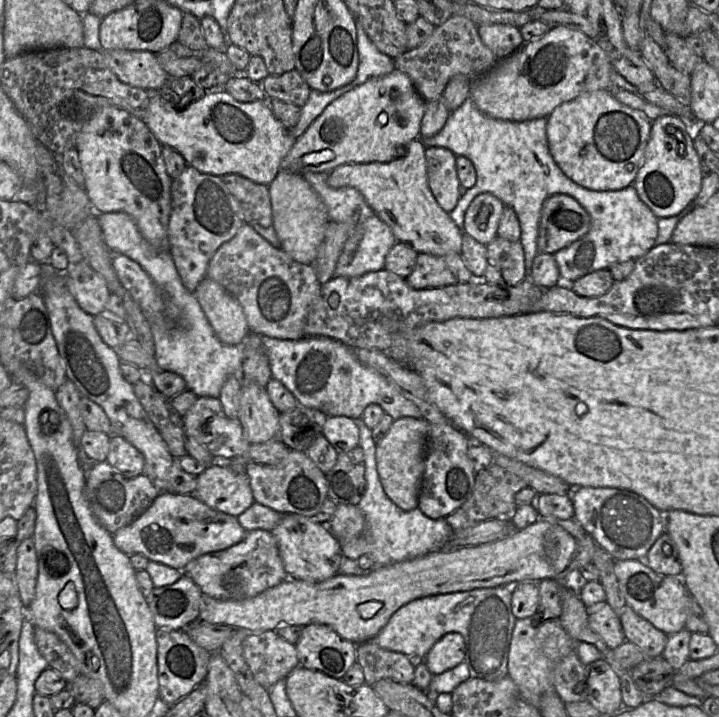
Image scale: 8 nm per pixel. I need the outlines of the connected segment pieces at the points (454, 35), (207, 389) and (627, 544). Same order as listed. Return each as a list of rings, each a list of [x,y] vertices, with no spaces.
[[[452,15],[420,46],[407,50],[395,59],[395,67],[405,73],[426,102],[442,97],[447,84],[456,75],[475,79],[492,69],[497,61],[494,53],[482,42],[478,25],[470,19]]]
[[[123,212],[103,213],[98,214],[98,221],[109,250],[138,263],[164,297],[165,314],[173,326],[151,326],[157,365],[163,371],[180,375],[186,382],[186,390],[197,397],[218,398],[226,380],[241,371],[244,340],[238,345],[229,346],[217,338],[194,293],[190,293],[182,284],[169,250],[158,250],[149,245],[131,216]]]
[[[572,487],[574,519],[615,561],[644,560],[649,549],[665,532],[665,515],[635,492],[612,487]]]

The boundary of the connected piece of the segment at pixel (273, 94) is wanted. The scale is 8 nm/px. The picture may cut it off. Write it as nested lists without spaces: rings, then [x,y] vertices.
[[[295,69],[281,75],[268,75],[261,82],[261,86],[268,103],[270,99],[277,99],[300,108],[311,92],[311,88]]]

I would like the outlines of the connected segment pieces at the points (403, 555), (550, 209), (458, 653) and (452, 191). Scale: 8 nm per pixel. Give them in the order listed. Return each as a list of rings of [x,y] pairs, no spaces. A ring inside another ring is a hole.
[[[361,417],[355,421],[359,428],[359,446],[364,452],[366,479],[366,489],[357,506],[364,515],[365,525],[359,537],[341,544],[342,557],[338,574],[364,575],[369,572],[358,566],[356,559],[361,555],[370,556],[374,560],[375,567],[380,567],[444,549],[453,536],[450,525],[445,518],[427,517],[418,507],[404,511],[389,499],[383,490],[377,471],[376,443],[372,438],[372,430],[366,426]]]
[[[554,194],[542,204],[538,252],[554,254],[586,234],[591,225],[588,212],[572,196]]]
[[[449,632],[433,645],[424,664],[433,675],[438,675],[463,662],[464,657],[464,637],[458,632]]]
[[[426,147],[425,159],[429,188],[439,206],[449,213],[460,198],[456,155],[444,147]]]

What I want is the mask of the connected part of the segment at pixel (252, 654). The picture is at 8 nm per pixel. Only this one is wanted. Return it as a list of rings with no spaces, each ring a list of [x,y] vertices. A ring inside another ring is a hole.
[[[276,631],[250,632],[242,650],[254,679],[266,689],[300,665],[295,645],[282,639]]]

